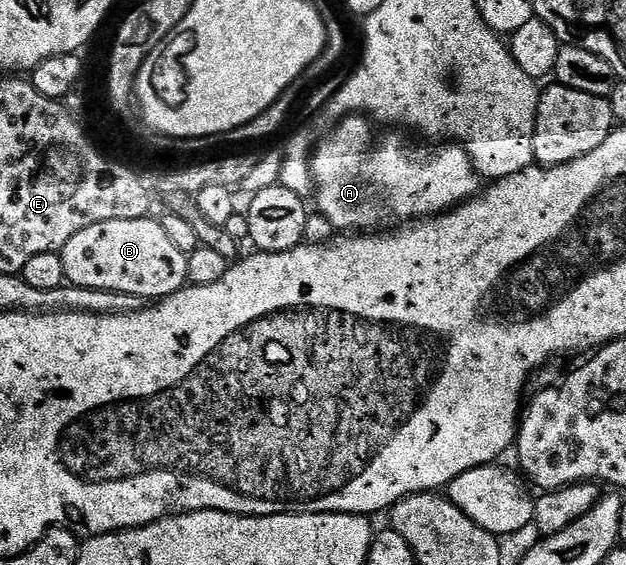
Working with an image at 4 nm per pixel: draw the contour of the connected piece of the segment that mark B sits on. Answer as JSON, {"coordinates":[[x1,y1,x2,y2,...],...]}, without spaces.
{"coordinates":[[151,216,106,219,106,223,94,223,94,227,78,231,59,252,62,267,66,267,67,284,78,289,114,291,141,299,163,299,185,288,188,285,188,254,174,247,159,220,152,220]]}

